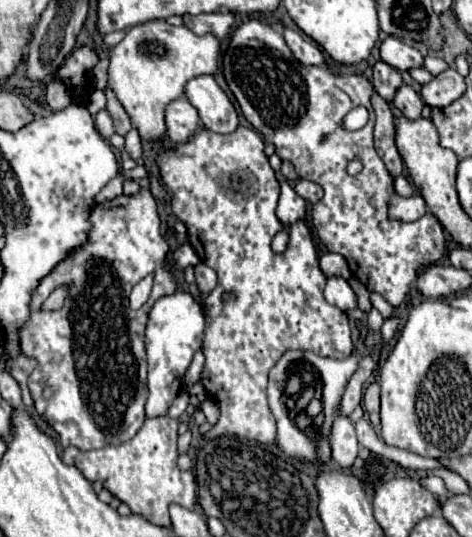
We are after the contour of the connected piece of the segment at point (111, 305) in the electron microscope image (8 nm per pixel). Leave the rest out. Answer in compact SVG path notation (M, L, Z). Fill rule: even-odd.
M143 187L137 195L119 195L111 201L95 205L91 211L91 221L91 243L85 243L79 251L73 251L63 263L59 263L59 267L55 267L55 271L51 271L51 275L47 275L47 279L43 279L43 283L39 283L31 299L31 319L21 329L21 353L39 361L37 369L29 377L29 391L35 401L35 411L59 435L63 449L73 445L81 451L103 449L107 443L123 445L143 427L143 407L147 401L147 357L143 345L145 323L155 299L177 289L175 275L167 263L169 247L159 233L161 221L149 189ZM147 275L153 275L151 295L141 309L133 311L129 307L129 293L133 285ZM65 283L71 283L73 287L63 309L49 313L41 311L41 305L49 293ZM43 371L47 371L47 375L51 375L51 383L55 383L55 399L51 399L51 403L43 403L43 399L39 399L39 375L43 375Z

